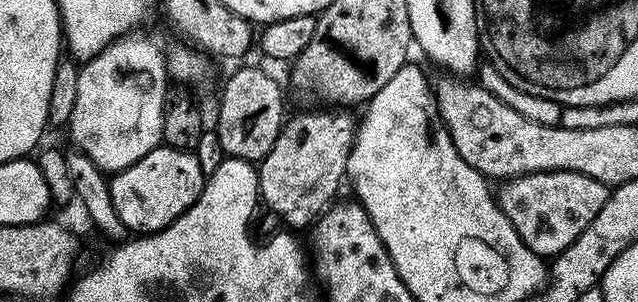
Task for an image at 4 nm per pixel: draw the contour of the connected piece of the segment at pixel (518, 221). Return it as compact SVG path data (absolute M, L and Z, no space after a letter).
M547 170L537 174L521 174L505 181L498 194L500 210L509 218L514 231L525 242L526 248L538 257L551 260L561 254L598 216L606 204L610 190L603 182L573 170Z

